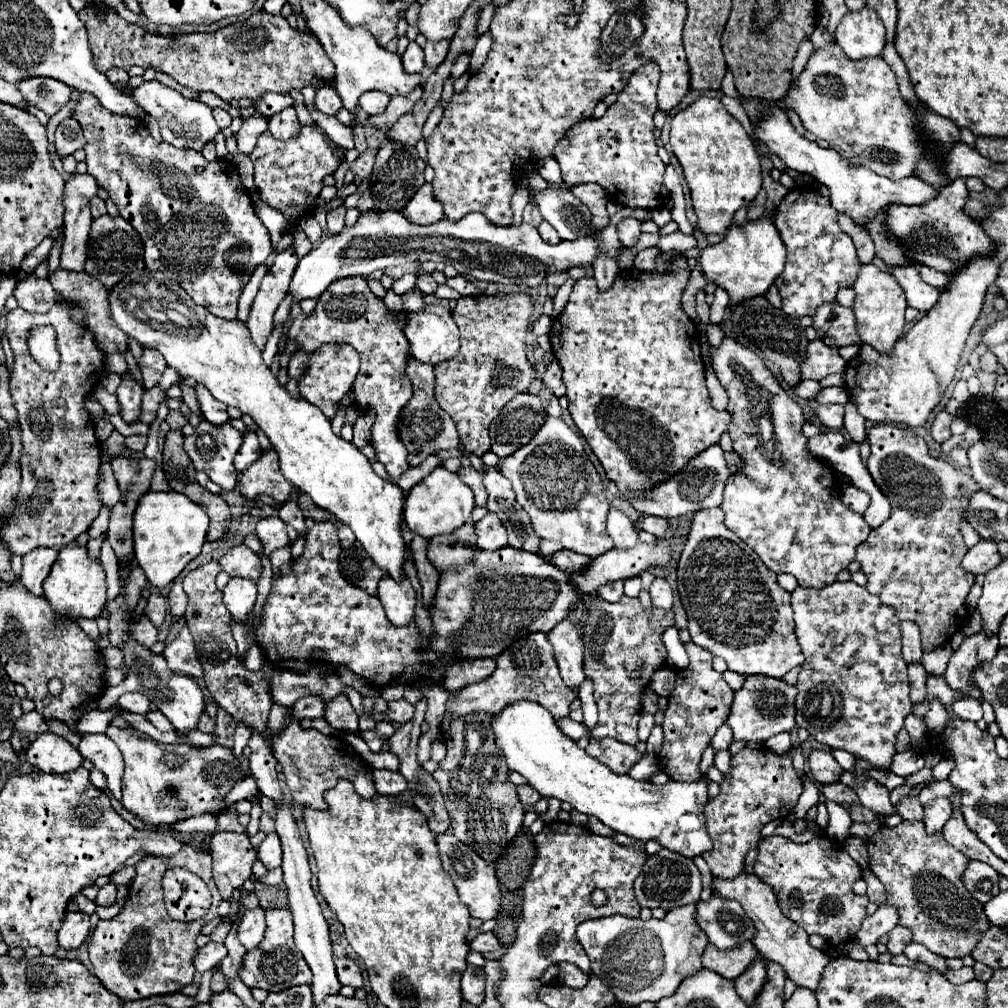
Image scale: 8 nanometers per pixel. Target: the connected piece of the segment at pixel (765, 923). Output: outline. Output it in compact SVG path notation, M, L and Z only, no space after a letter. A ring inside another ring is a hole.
M742 870L732 880L712 876L712 892L718 894L720 898L724 898L724 900L738 900L742 904L742 908L752 918L752 922L756 924L756 930L758 930L752 942L766 960L774 960L774 962L782 964L784 970L786 970L786 976L790 980L794 980L796 986L816 990L818 978L821 978L822 972L830 959L822 950L810 946L808 934L796 922L792 922L790 918L786 918L782 914L782 910L778 906L778 900L772 892L772 886L762 882L762 878L756 876L754 872L744 872Z

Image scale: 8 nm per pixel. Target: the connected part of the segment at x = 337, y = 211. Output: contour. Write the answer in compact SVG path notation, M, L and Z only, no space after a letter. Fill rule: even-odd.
M338 206L328 212L328 230L330 232L340 232L344 228L344 212L346 212L346 206Z

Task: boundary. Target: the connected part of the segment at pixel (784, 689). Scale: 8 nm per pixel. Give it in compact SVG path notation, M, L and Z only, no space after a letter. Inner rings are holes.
M744 676L744 684L734 692L726 724L732 728L734 740L766 742L774 734L788 732L796 726L796 684L772 676Z

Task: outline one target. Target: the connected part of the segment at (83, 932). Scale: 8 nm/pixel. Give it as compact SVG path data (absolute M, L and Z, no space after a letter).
M66 912L58 930L58 944L62 948L78 948L90 932L90 916L84 912Z

